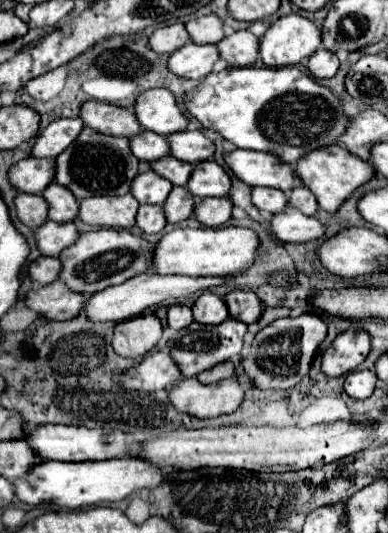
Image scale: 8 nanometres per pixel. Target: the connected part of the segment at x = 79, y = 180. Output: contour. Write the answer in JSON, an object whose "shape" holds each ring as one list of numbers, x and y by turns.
{"shape":[[83,127,79,137,55,157,55,183,67,187,79,201,95,195,127,195,139,161,129,149,127,137,109,137]]}

